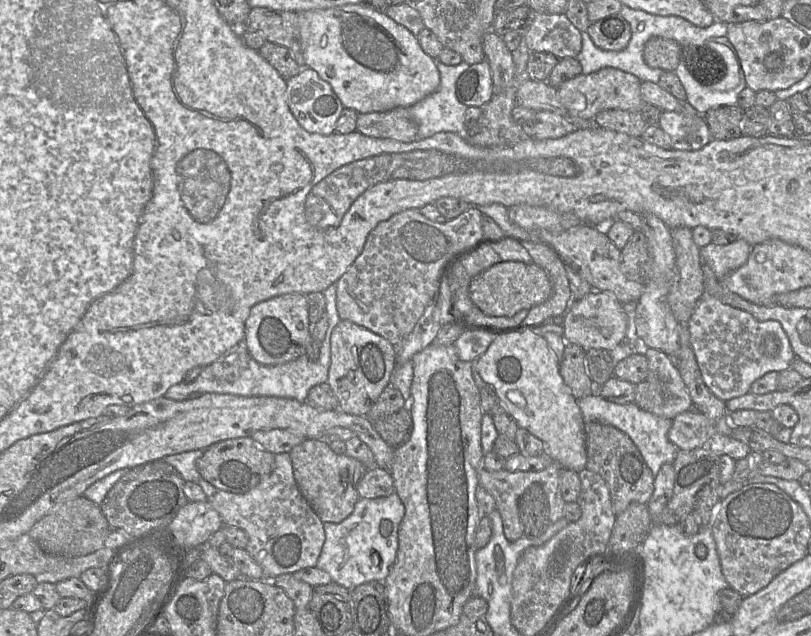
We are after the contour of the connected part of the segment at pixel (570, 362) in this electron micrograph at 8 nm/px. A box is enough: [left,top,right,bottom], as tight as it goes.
[559,342,600,399]

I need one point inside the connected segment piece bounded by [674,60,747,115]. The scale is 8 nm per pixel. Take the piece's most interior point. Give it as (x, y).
(702, 98)

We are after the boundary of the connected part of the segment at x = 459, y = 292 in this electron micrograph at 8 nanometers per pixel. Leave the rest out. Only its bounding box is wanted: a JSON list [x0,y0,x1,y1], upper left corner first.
[434,237,533,329]

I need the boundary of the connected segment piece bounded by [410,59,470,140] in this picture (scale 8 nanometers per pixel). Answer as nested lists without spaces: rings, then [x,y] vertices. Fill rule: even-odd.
[[[434,59],[440,74],[438,89],[410,107],[410,113],[418,125],[417,139],[425,139],[439,132],[463,134],[466,130],[467,106],[456,97],[455,84],[459,76],[470,66],[465,61],[448,66]]]

